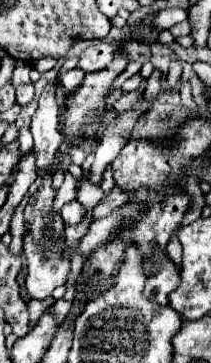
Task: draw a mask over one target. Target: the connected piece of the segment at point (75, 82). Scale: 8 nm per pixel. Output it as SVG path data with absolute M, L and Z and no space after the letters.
M72 69L72 71L68 71L66 75L60 77L60 83L64 85L66 93L72 95L72 91L76 91L76 87L80 87L82 79L84 79L84 71L80 71L80 69Z

